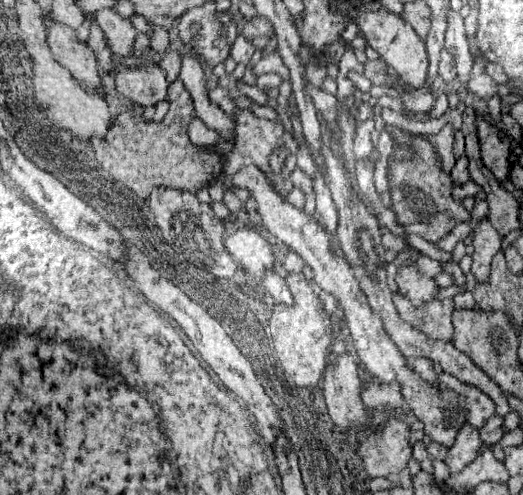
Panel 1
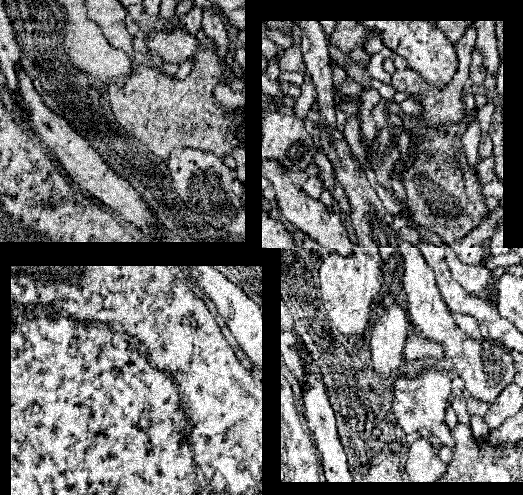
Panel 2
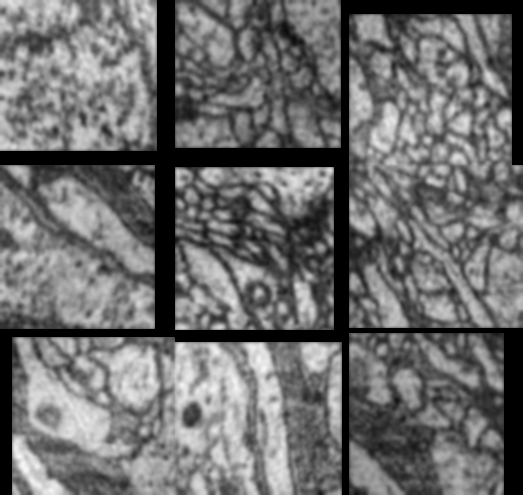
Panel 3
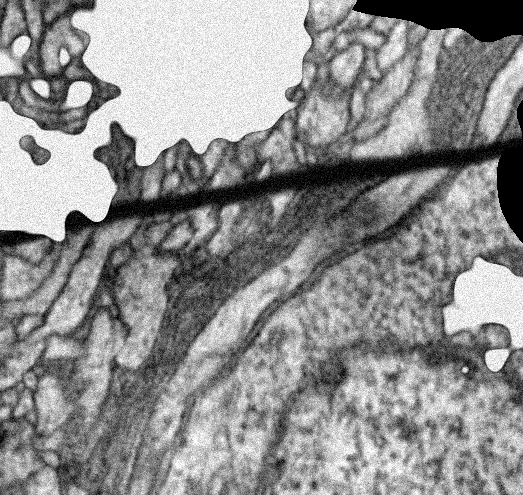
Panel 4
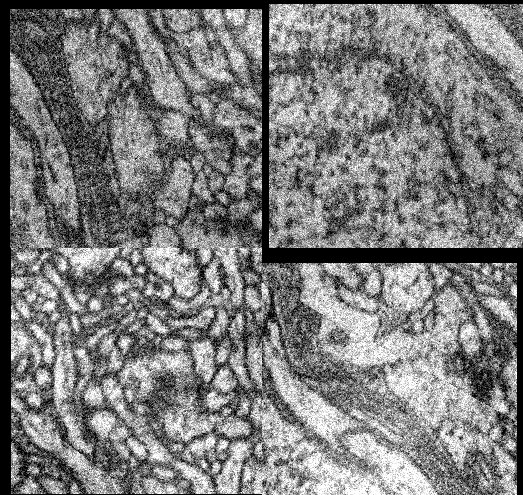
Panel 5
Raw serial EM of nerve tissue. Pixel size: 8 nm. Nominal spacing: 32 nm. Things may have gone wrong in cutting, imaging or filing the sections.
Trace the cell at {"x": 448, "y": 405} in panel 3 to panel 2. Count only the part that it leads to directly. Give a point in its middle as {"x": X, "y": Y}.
{"x": 351, "y": 287}

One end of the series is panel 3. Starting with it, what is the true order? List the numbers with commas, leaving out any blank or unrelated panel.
3, 5, 4, 1, 2

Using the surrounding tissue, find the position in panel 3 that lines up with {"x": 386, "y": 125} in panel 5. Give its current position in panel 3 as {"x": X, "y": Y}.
{"x": 72, "y": 32}

